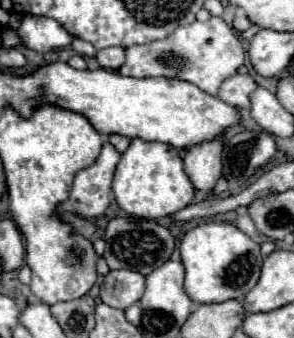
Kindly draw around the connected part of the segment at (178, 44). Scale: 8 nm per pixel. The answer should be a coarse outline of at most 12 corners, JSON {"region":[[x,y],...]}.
{"region":[[222,17],[126,47],[118,73],[216,95],[246,51]]}

